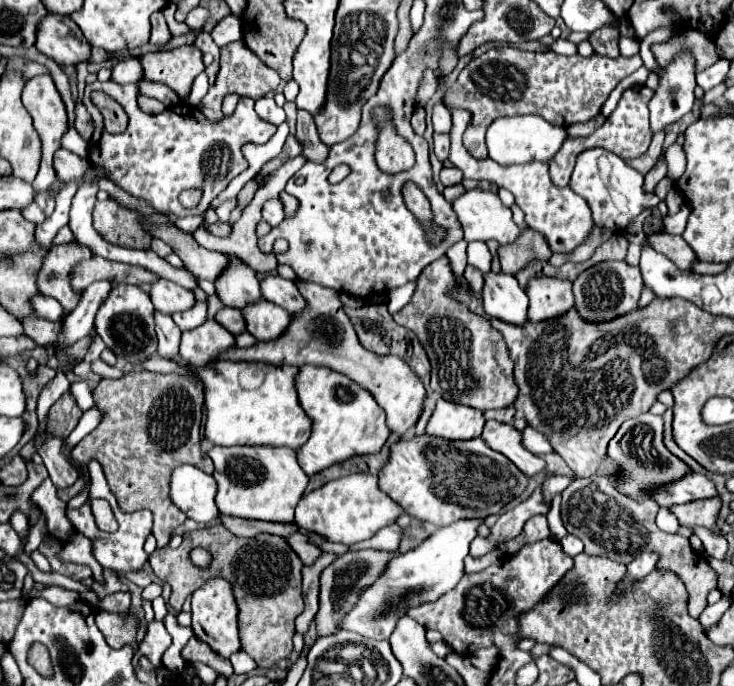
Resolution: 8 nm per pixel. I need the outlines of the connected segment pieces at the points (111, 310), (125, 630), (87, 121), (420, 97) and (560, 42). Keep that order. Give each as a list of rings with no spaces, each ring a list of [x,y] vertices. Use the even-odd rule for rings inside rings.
[[[117,283],[95,315],[95,333],[105,341],[105,345],[117,355],[121,363],[141,363],[147,357],[155,355],[157,337],[153,321],[153,303],[149,295],[141,287]]]
[[[97,611],[95,623],[97,623],[97,629],[103,633],[105,641],[113,649],[119,649],[127,643],[137,649],[137,643],[135,643],[137,621],[131,619],[129,615],[115,615],[115,613],[107,613],[107,611]]]
[[[77,103],[77,119],[75,119],[75,129],[79,131],[79,135],[83,139],[91,139],[93,135],[93,119],[91,115],[87,113],[87,107],[83,103]]]
[[[425,69],[423,81],[421,81],[419,91],[417,91],[417,105],[425,105],[433,97],[435,91],[437,91],[437,83],[433,79],[433,71],[431,69]]]
[[[557,39],[545,51],[553,51],[553,53],[559,53],[559,55],[575,55],[577,53],[577,45],[569,43],[567,39]]]

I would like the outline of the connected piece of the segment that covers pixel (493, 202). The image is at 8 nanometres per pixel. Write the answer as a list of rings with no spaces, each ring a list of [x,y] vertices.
[[[471,189],[459,195],[451,205],[463,225],[465,241],[495,239],[497,243],[507,245],[521,233],[511,217],[511,209],[501,203],[497,193]]]

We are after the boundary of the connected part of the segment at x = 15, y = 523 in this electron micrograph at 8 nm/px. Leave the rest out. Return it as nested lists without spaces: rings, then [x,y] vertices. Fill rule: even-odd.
[[[15,511],[11,516],[10,523],[19,537],[23,538],[27,543],[30,530],[27,517],[22,512]]]

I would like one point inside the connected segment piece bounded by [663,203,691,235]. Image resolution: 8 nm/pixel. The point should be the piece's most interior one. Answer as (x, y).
(674, 224)

